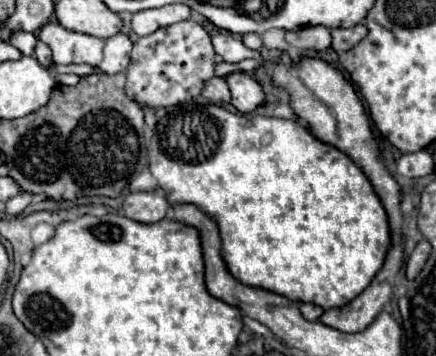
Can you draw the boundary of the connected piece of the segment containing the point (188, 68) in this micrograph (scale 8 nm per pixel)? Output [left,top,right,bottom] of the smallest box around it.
[126,21,214,107]

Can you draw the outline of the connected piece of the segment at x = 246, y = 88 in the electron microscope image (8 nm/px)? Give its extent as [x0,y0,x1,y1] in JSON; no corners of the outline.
[226,71,264,113]

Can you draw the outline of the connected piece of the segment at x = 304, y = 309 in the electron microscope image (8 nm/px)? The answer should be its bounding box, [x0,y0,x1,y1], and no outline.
[300,303,324,321]

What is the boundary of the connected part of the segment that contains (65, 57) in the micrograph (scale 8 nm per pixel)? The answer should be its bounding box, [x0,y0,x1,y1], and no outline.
[38,23,104,67]

